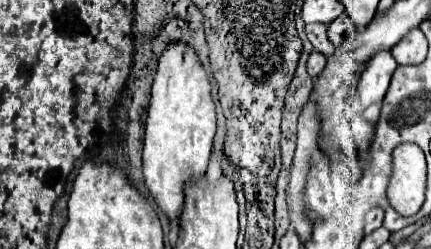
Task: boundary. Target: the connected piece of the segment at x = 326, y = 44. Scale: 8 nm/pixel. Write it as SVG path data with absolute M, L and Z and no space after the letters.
M312 23L312 25L306 25L306 35L318 53L330 57L334 53L334 45L330 43L326 29L328 27L324 23Z

